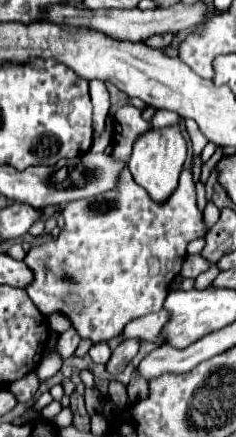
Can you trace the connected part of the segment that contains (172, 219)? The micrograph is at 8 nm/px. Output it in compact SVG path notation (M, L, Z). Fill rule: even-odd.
M182 118L179 123L188 144L188 155L179 178L179 186L167 202L151 202L147 190L139 188L125 168L115 190L99 194L97 198L69 202L63 208L65 228L61 230L59 238L31 248L23 260L33 272L31 286L25 286L25 290L39 312L45 316L53 312L67 316L83 340L89 338L93 344L109 342L111 338L121 336L127 322L151 312L159 312L163 308L163 298L169 294L169 286L181 272L181 264L187 256L187 244L207 234L203 214L197 210L195 202L193 174L189 172L193 155L190 138Z

